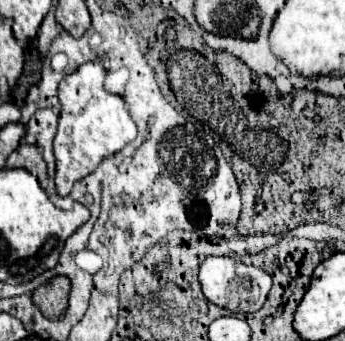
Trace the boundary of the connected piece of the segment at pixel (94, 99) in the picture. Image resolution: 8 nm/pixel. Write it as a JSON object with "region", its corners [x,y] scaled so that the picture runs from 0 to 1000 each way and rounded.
{"region":[[[272,170],[220,199],[220,211],[191,217],[168,258],[168,287],[180,305],[168,346],[168,387],[157,405],[157,463],[162,463],[162,563],[197,575],[209,545],[255,516],[313,452],[336,452],[371,416],[394,405],[394,364],[377,346],[354,282],[301,264],[307,205],[296,170]]]}

